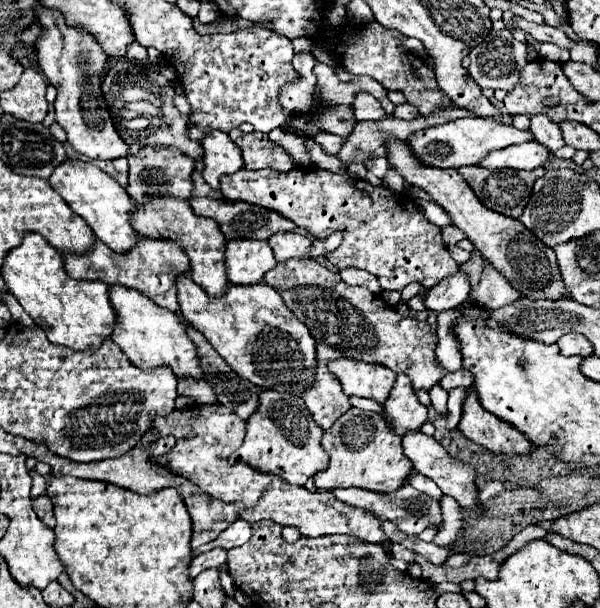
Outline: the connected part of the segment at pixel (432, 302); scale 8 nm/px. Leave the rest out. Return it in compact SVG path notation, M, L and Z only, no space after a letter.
M457 270L453 276L441 280L429 290L429 296L425 296L425 306L435 312L445 312L457 308L461 302L467 300L471 290L469 276L465 270Z

